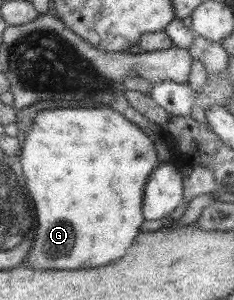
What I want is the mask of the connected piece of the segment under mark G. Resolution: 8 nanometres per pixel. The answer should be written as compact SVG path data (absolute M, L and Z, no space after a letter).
M63 108L63 110L43 110L39 112L30 124L29 131L21 135L20 149L17 156L20 159L22 176L25 176L25 186L29 190L29 196L33 200L35 218L37 218L37 232L33 238L33 244L24 256L22 264L31 270L81 270L81 268L93 268L93 266L112 263L121 258L131 244L131 240L140 234L140 225L145 221L155 221L175 210L181 204L183 192L183 176L171 162L160 162L156 157L153 142L129 120L112 108Z

